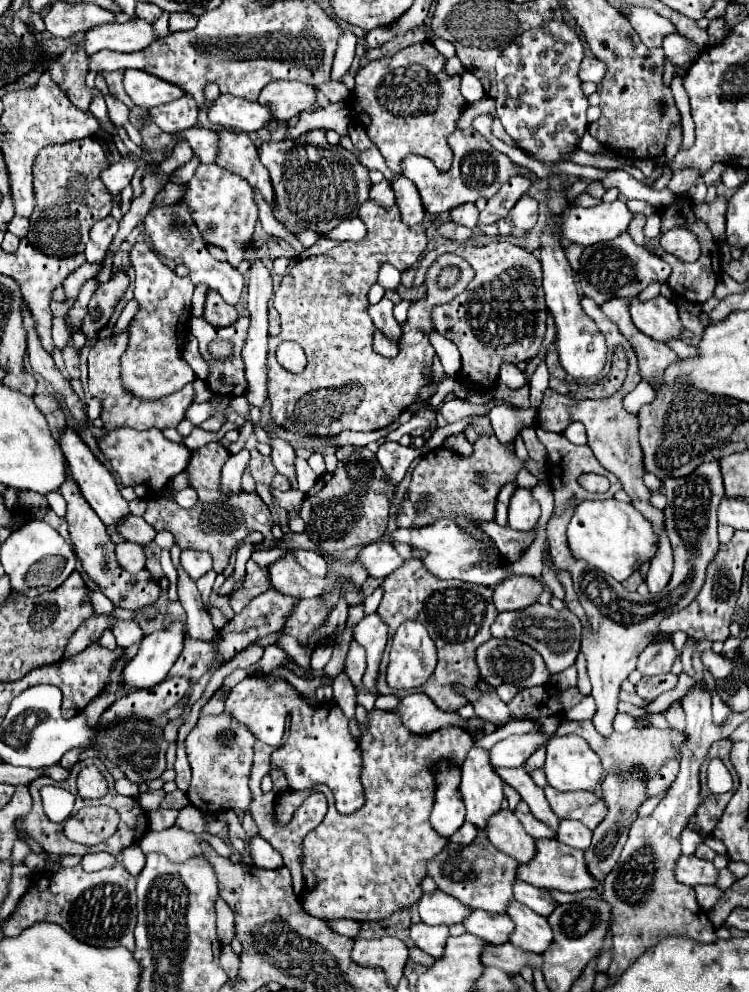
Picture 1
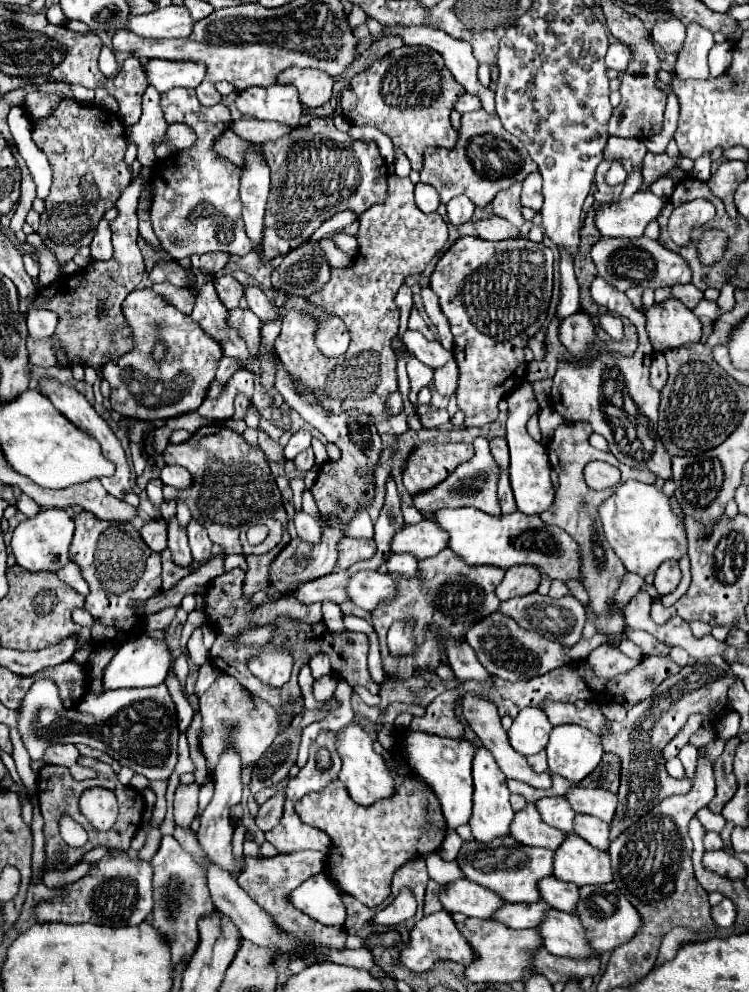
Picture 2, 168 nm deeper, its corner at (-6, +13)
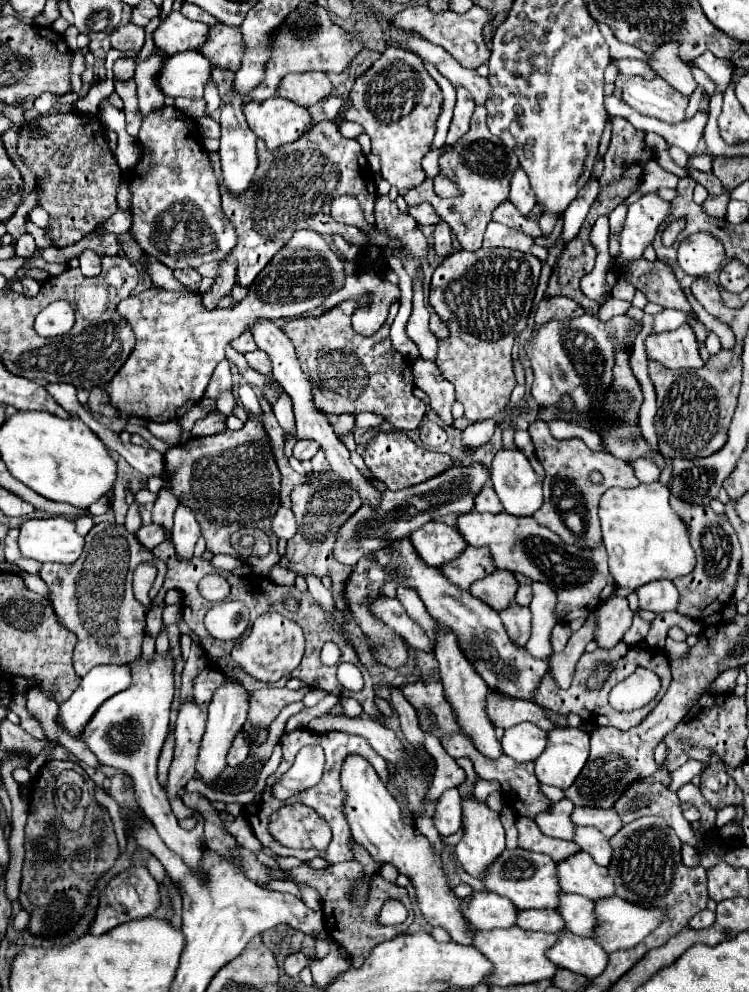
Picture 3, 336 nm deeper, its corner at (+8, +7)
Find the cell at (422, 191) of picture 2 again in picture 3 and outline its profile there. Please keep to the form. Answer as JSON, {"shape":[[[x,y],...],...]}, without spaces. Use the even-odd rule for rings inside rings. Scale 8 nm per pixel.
{"shape":[[[422,203],[420,207],[408,207],[408,209],[418,225],[436,225],[442,221],[442,217],[438,217],[438,213],[428,203]]]}

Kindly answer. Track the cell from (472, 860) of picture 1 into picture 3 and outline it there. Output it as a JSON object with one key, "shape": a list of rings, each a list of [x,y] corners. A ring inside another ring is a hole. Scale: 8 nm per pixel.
{"shape":[[[506,849],[504,855],[500,855],[500,861],[496,861],[484,883],[490,891],[504,895],[508,899],[512,899],[512,903],[516,903],[516,907],[524,909],[556,909],[560,905],[560,883],[558,883],[558,871],[556,871],[558,863],[542,853],[532,853],[526,849]]]}

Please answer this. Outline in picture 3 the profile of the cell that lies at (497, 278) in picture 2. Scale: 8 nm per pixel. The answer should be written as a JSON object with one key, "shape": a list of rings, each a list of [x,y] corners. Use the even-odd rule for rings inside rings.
{"shape":[[[480,249],[480,251],[454,251],[446,257],[434,271],[430,287],[430,305],[438,317],[448,325],[450,337],[438,343],[436,365],[440,367],[444,379],[448,379],[456,389],[456,399],[464,405],[464,417],[470,421],[484,421],[500,413],[516,387],[516,377],[512,371],[512,345],[518,333],[526,327],[526,319],[532,307],[540,277],[540,261],[532,255],[514,249]]]}

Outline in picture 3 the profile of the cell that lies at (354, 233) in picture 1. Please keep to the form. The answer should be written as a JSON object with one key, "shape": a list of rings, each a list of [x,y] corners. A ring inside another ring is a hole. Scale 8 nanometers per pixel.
{"shape":[[[296,231],[292,239],[276,253],[276,259],[260,271],[256,283],[252,283],[248,295],[236,303],[232,309],[204,309],[200,295],[190,295],[188,291],[164,291],[160,287],[152,287],[142,291],[140,295],[132,295],[118,305],[120,315],[132,325],[136,335],[136,347],[120,375],[108,383],[106,393],[112,399],[112,405],[118,407],[120,417],[142,417],[148,421],[178,421],[194,403],[204,397],[204,391],[210,383],[210,375],[214,367],[224,359],[226,345],[240,337],[244,331],[250,331],[256,321],[276,321],[276,319],[294,319],[304,313],[320,307],[324,299],[342,289],[344,285],[344,261],[330,249],[330,245],[312,231]]]}

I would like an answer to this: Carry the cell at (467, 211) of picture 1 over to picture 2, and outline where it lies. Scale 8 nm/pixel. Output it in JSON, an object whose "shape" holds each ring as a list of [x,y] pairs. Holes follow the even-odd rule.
{"shape":[[[454,197],[448,205],[448,219],[454,223],[454,225],[460,225],[460,223],[466,223],[472,219],[474,215],[474,209],[476,205],[468,199],[468,197]]]}

